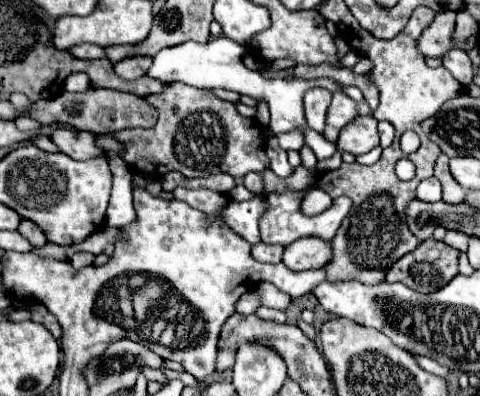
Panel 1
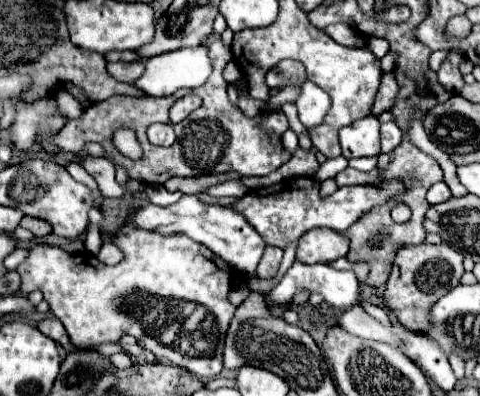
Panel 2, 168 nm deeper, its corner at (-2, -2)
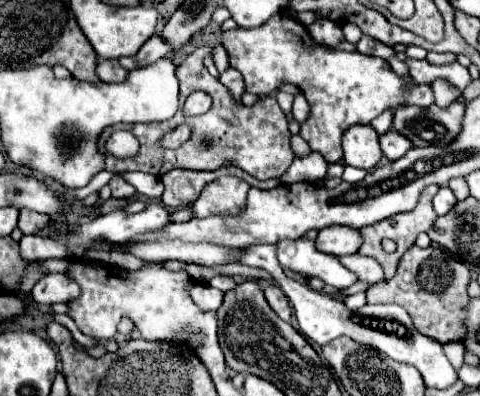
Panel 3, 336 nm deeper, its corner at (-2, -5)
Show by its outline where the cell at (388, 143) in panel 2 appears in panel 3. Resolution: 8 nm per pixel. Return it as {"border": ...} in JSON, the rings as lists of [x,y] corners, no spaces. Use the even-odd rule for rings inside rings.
{"border":[[[390,128],[388,132],[380,134],[380,148],[388,160],[398,160],[412,148],[412,142],[406,136],[402,136],[400,132]]]}

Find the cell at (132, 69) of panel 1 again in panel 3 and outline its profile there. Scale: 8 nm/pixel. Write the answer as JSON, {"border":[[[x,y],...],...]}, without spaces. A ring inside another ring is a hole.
{"border":[[[100,60],[96,74],[102,82],[122,82],[128,76],[128,70],[118,64],[118,60]]]}

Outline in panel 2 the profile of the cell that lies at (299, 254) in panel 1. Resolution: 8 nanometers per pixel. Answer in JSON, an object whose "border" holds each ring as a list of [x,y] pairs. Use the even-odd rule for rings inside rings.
{"border":[[[310,229],[300,237],[296,259],[304,263],[332,263],[348,253],[348,237],[334,229]]]}

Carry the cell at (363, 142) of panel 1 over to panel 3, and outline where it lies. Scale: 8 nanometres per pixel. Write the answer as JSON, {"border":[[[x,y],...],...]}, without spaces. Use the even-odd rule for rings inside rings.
{"border":[[[356,124],[348,128],[342,136],[342,148],[344,148],[344,162],[348,166],[372,170],[382,158],[378,134],[372,126]]]}

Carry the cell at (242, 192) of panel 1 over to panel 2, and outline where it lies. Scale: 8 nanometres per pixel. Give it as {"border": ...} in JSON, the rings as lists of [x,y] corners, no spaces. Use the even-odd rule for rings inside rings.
{"border":[[[224,181],[220,185],[212,185],[206,189],[210,197],[244,197],[248,193],[246,185],[242,181]]]}

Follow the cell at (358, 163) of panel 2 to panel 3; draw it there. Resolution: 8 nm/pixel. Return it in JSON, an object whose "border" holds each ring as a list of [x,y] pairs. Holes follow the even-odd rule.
{"border":[[[346,166],[344,174],[342,174],[342,180],[344,182],[360,182],[364,176],[366,176],[366,170],[354,168],[354,166]]]}

